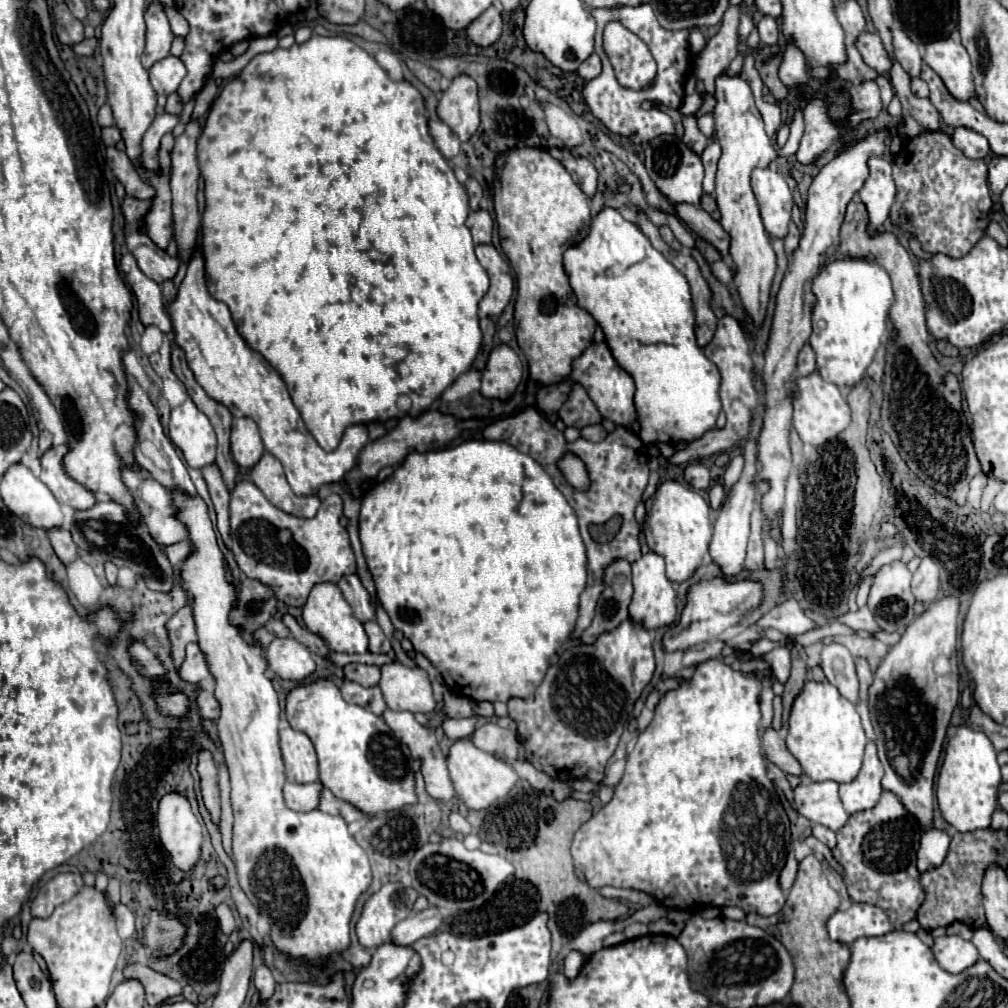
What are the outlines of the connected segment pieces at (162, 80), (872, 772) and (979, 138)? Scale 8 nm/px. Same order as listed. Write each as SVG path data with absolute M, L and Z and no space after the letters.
M168 55L162 61L154 63L148 69L148 73L150 73L150 83L152 83L154 91L158 95L170 95L178 89L178 85L186 77L186 67L178 57Z
M870 741L866 745L864 763L858 777L850 783L840 785L840 799L844 803L844 809L848 813L872 809L882 793L882 785L880 785L882 777L884 777L884 769L876 755L876 743Z
M958 127L952 135L952 141L968 159L984 159L990 151L986 137L966 127Z

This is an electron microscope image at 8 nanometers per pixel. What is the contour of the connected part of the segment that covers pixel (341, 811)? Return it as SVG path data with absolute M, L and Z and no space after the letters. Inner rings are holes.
M322 789L318 809L324 811L324 813L330 813L330 815L340 815L340 817L344 817L348 823L366 817L364 813L360 813L360 811L358 811L356 807L352 807L350 803L346 803L346 801L342 801L342 799L338 799L338 797L334 797L332 791L328 791L328 789Z

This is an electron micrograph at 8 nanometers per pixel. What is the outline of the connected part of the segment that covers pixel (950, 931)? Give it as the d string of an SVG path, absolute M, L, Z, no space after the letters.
M952 923L946 927L946 935L958 935L962 939L972 939L972 929L964 923Z

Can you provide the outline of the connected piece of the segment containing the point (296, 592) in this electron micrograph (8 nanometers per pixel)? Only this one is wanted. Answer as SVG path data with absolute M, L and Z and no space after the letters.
M240 481L230 493L228 547L246 577L268 585L288 607L304 607L314 585L338 583L340 577L356 571L348 531L340 525L342 509L342 497L330 493L312 519L294 517L274 507L252 481Z

